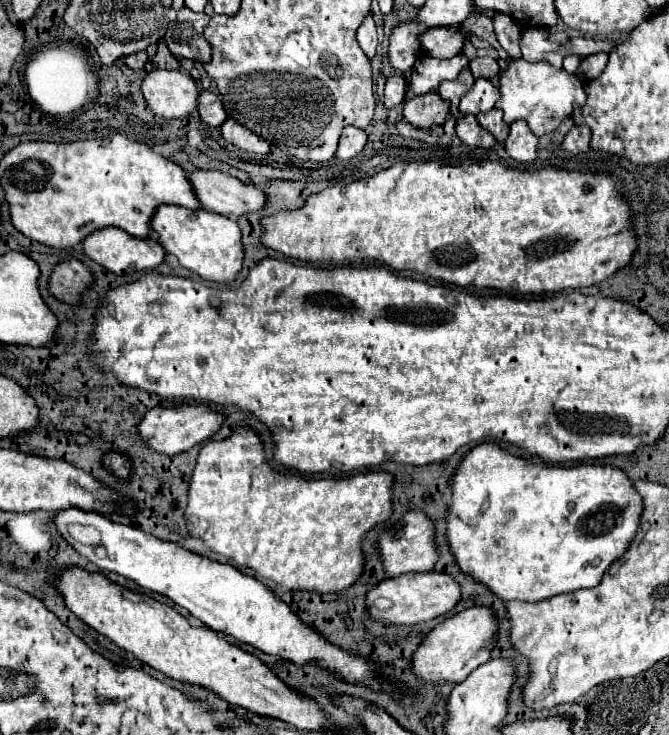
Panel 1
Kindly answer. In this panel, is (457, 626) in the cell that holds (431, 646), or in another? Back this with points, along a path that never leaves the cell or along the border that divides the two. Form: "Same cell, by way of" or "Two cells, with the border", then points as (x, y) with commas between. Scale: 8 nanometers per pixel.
Same cell, by way of (443, 635)

